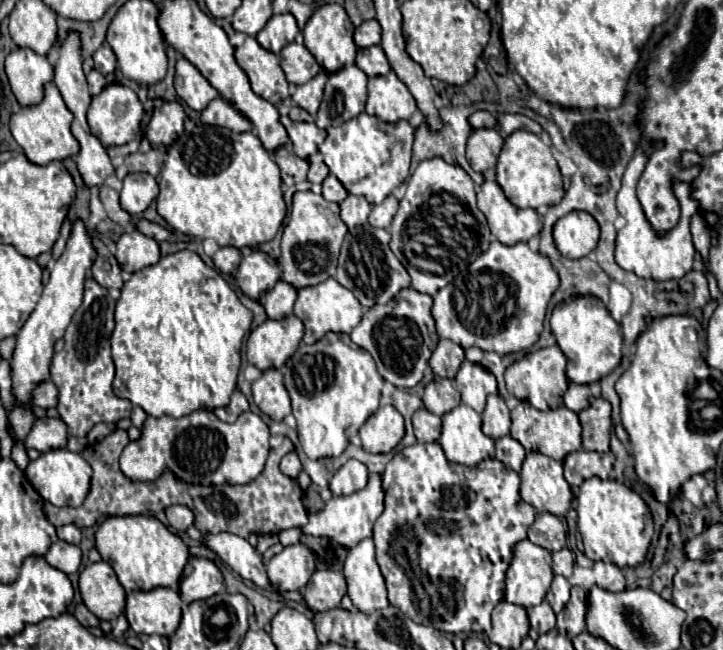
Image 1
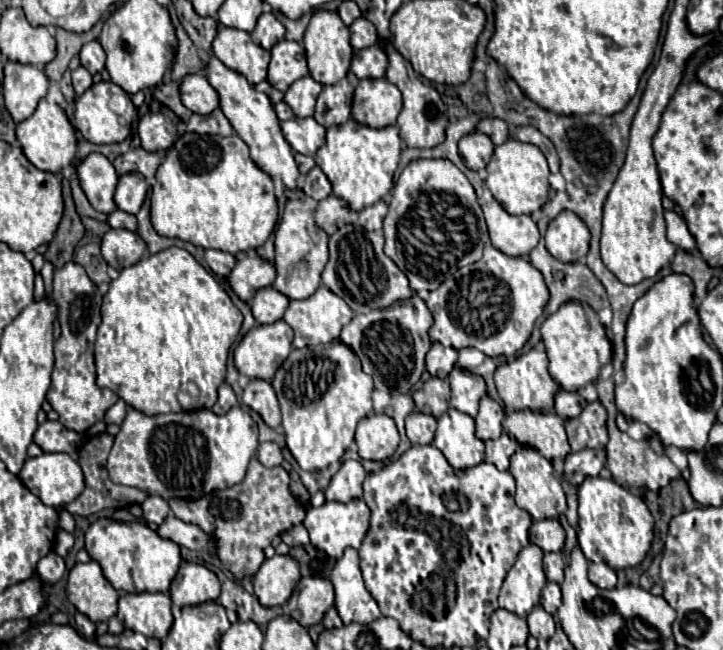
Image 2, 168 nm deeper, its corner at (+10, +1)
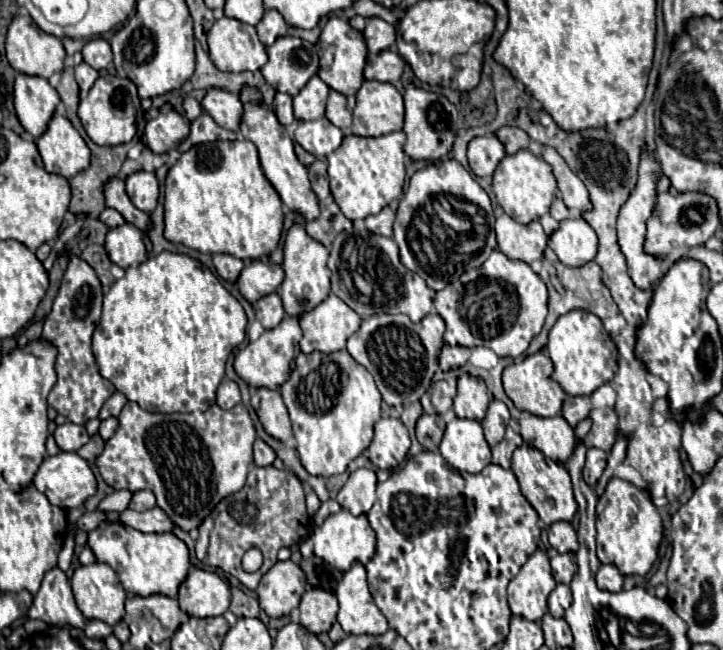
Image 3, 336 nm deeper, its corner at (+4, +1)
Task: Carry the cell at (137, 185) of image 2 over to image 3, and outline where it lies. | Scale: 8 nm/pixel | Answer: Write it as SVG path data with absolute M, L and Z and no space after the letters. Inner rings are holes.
M134 172L126 178L126 194L132 200L132 204L150 214L156 208L158 202L158 180L150 172Z

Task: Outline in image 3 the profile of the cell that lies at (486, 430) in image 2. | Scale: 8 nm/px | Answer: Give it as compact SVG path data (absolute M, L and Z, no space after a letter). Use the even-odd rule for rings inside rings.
M492 400L486 412L486 418L482 420L482 428L484 428L484 436L486 442L490 446L498 444L504 438L504 430L510 424L510 410L504 402L500 400Z

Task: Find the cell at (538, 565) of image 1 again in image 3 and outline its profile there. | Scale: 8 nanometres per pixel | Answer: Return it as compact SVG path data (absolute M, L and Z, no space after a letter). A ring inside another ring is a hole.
M538 548L508 584L508 604L512 614L538 622L548 612L546 600L554 586L550 560L546 552Z

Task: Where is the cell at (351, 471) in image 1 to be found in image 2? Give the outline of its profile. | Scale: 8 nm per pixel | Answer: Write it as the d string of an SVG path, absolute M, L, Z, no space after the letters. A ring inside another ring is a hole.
M346 460L342 468L332 476L328 488L324 490L326 500L330 502L350 502L354 498L362 498L362 482L366 478L366 470L356 460Z

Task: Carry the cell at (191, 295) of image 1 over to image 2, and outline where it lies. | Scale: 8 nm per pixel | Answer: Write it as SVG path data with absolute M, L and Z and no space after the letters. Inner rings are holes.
M170 246L158 254L142 258L138 264L124 268L116 280L110 282L102 302L102 322L94 342L96 384L116 392L128 406L154 416L166 412L180 412L178 390L182 382L194 382L200 390L198 408L212 408L218 400L218 386L224 382L226 358L236 340L242 314L232 304L224 288L182 248Z

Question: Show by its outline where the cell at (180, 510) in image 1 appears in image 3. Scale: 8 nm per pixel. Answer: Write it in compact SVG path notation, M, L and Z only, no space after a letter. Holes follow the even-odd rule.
M140 490L134 494L132 502L130 502L130 508L136 510L136 512L144 512L144 510L150 510L156 506L156 496L150 492L150 490Z

